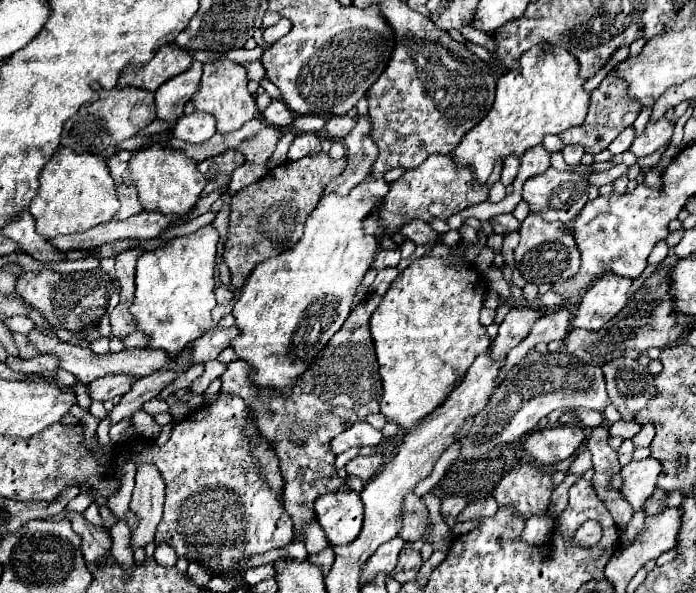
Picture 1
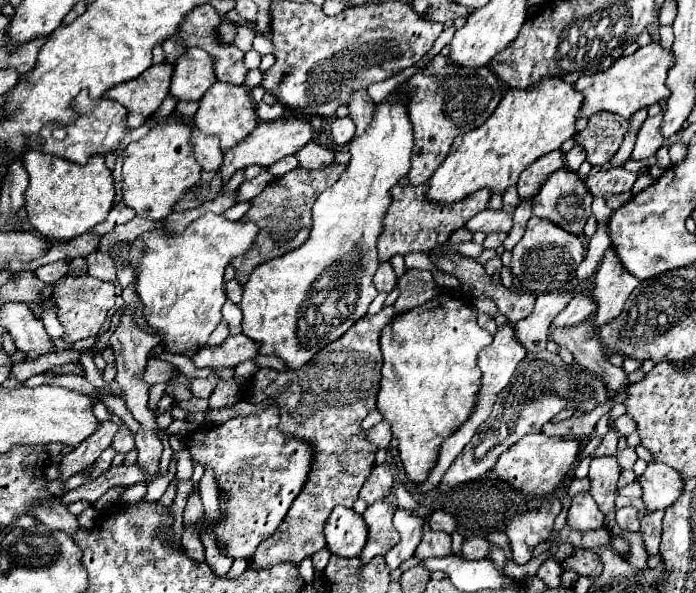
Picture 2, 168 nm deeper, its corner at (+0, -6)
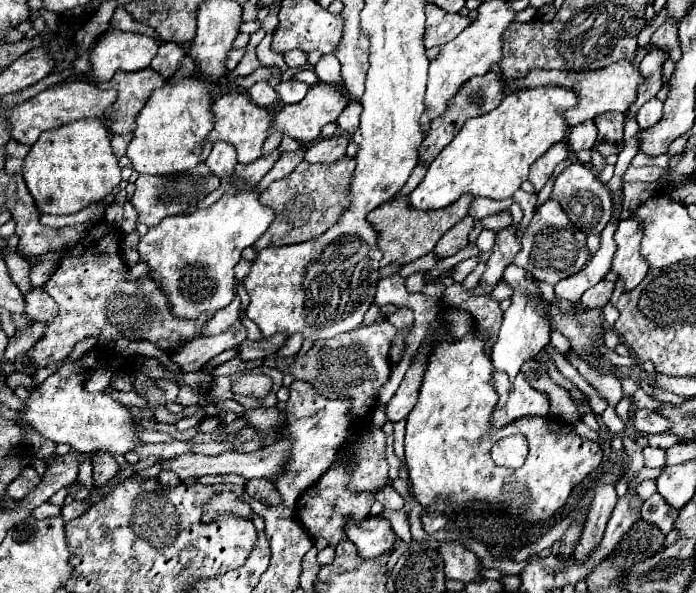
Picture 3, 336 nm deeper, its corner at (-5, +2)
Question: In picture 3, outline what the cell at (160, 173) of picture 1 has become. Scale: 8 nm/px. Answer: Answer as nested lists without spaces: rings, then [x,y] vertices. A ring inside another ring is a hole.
[[[200,74],[188,76],[188,78],[174,78],[168,80],[166,86],[152,92],[146,106],[140,110],[136,118],[136,130],[134,138],[128,144],[128,158],[132,162],[132,168],[140,174],[172,174],[172,172],[184,172],[194,170],[200,162],[206,162],[206,158],[212,152],[212,142],[208,140],[208,134],[212,130],[212,114],[210,114],[210,82],[204,82]]]

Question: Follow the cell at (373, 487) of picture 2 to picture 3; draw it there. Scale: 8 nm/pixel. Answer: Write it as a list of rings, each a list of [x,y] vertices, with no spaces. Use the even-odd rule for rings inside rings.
[[[384,486],[384,488],[380,488],[378,492],[374,492],[374,498],[386,508],[386,510],[400,510],[402,506],[404,506],[404,500],[402,500],[402,496],[392,488],[392,486]]]

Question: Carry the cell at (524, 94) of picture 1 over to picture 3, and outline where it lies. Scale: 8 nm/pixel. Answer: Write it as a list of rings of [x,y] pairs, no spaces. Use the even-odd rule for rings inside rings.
[[[564,86],[510,92],[492,112],[464,122],[462,130],[438,154],[418,188],[410,194],[410,204],[418,210],[436,210],[456,202],[466,192],[492,200],[510,198],[528,180],[530,164],[550,146],[564,140],[568,134],[564,112],[572,106],[576,106],[576,92],[564,90]]]

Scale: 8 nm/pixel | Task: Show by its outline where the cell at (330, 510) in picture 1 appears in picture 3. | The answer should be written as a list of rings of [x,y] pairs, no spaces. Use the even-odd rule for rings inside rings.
[[[366,516],[360,522],[354,518],[346,518],[344,532],[348,540],[356,544],[358,556],[362,558],[374,558],[394,548],[392,526],[382,516]]]

